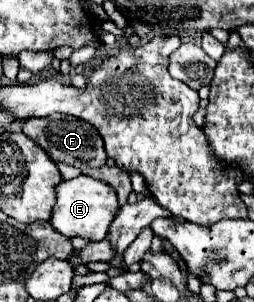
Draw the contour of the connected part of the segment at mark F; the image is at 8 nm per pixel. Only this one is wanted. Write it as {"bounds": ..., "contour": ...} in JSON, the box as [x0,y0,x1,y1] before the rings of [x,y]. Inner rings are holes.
{"bounds":[23,114,107,168],"contour":[[[51,114],[51,116],[45,116],[45,118],[29,118],[23,126],[23,132],[35,144],[39,144],[51,156],[53,162],[61,162],[61,164],[77,166],[77,168],[83,168],[83,166],[97,168],[97,166],[103,166],[105,160],[107,160],[103,140],[101,140],[99,132],[91,124],[87,124],[83,120],[77,120],[73,116]]]}

